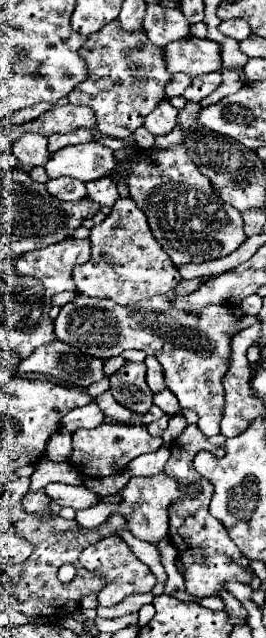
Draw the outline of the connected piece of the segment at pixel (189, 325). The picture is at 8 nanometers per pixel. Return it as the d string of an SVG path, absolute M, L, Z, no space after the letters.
M209 277L181 281L169 295L157 295L151 301L135 305L117 305L107 299L91 299L77 293L73 301L65 303L59 317L53 321L59 341L69 343L97 359L121 355L127 349L141 349L155 355L165 373L165 385L179 399L181 409L193 409L199 415L199 429L205 437L219 433L219 423L225 405L225 391L221 379L229 369L229 339L239 331L237 317L229 303L205 307L201 315L189 315L173 307L175 295L191 295Z

